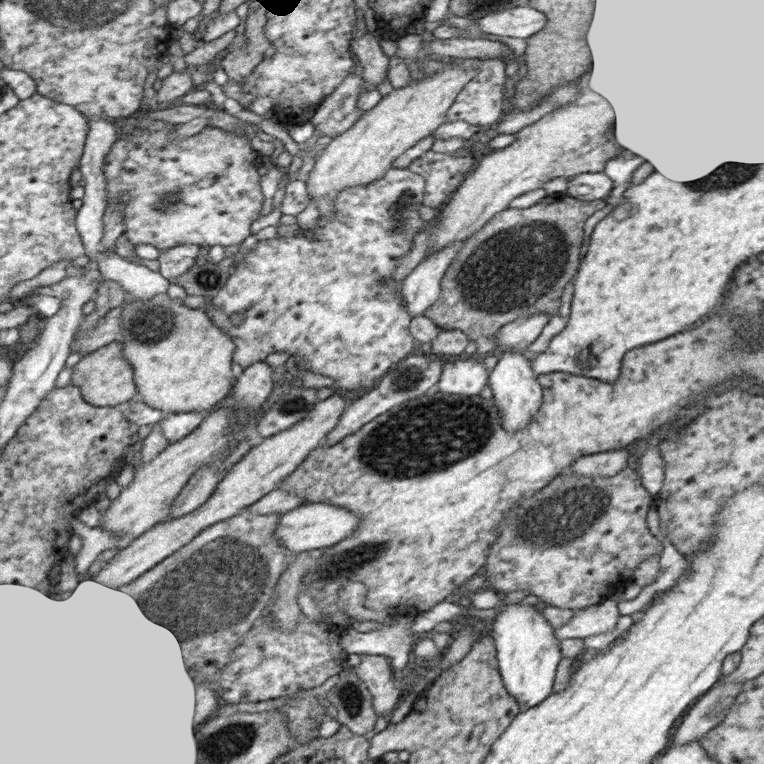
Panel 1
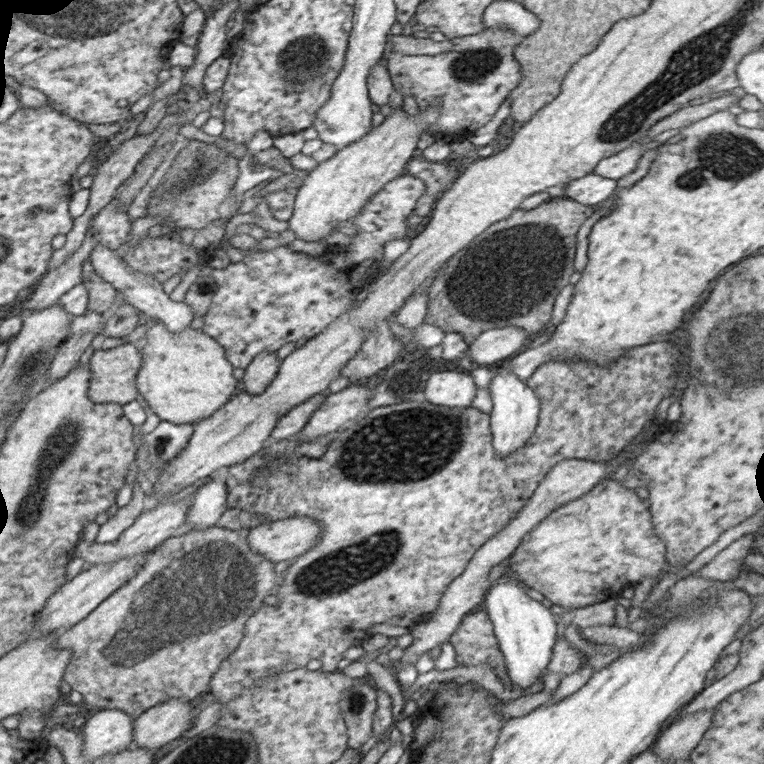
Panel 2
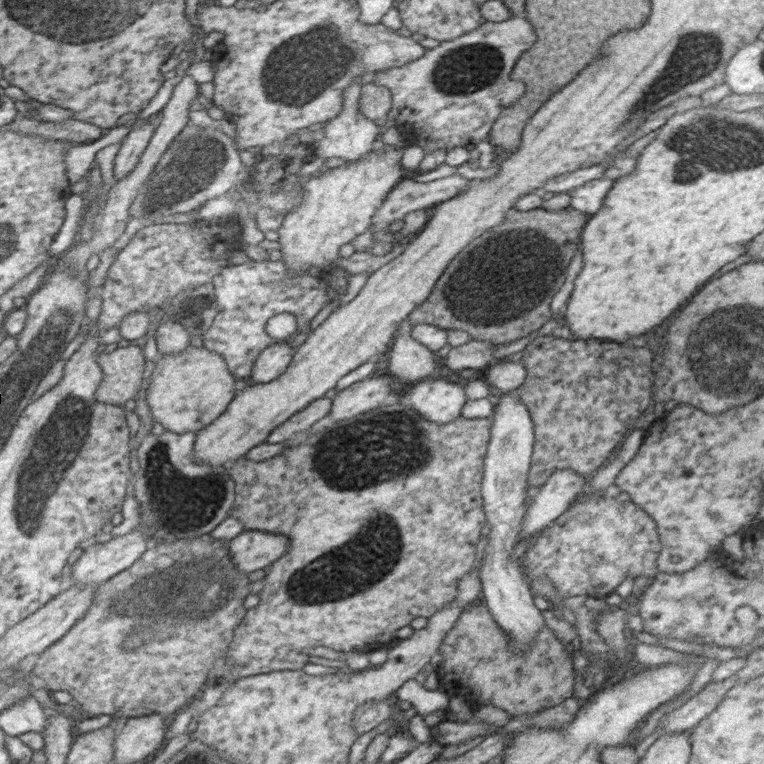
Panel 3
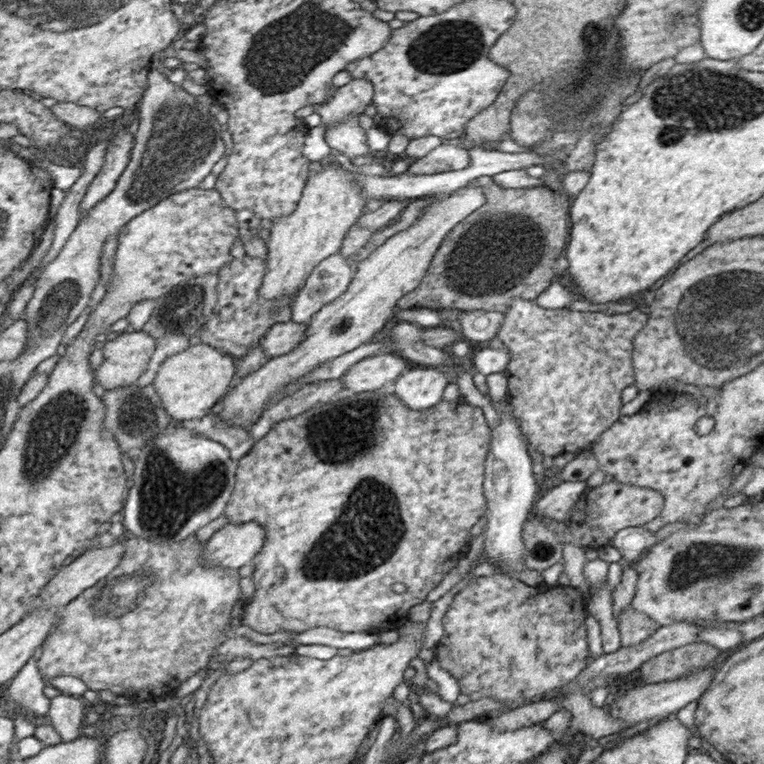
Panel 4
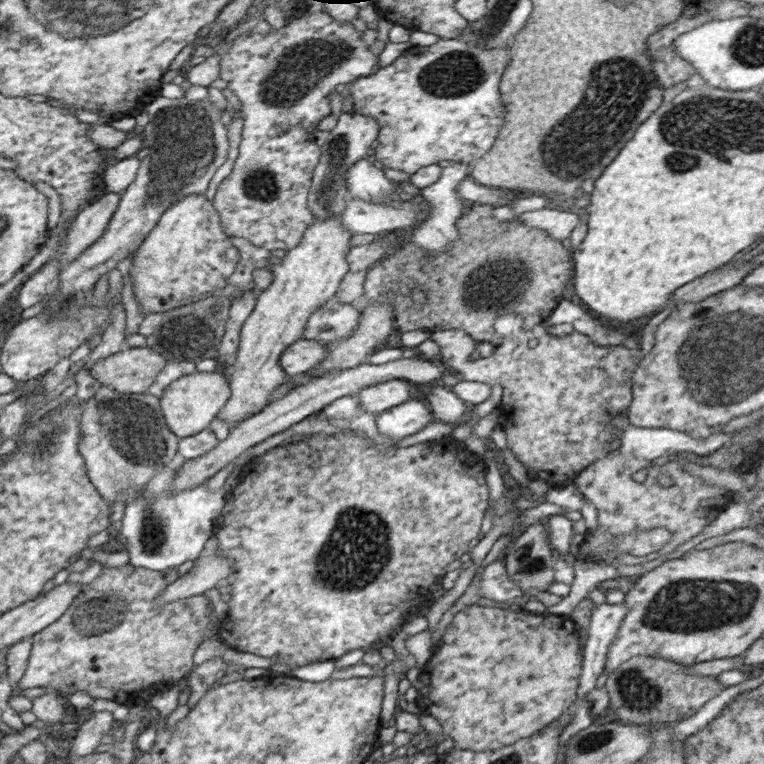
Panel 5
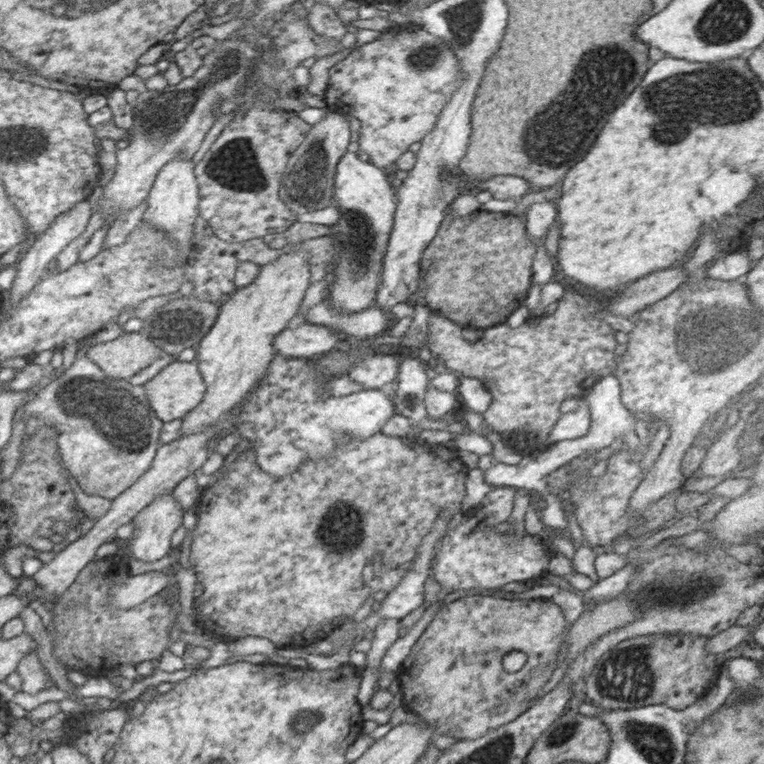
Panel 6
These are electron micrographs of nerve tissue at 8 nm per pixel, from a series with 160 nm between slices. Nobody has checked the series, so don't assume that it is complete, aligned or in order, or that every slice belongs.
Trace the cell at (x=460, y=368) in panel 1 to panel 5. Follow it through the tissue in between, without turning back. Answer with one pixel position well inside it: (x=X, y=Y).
(x=413, y=415)

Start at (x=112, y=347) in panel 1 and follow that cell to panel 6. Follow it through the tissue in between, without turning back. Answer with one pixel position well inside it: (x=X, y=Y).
(x=130, y=354)

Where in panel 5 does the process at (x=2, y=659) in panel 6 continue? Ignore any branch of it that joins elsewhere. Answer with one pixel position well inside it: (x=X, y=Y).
(x=122, y=646)

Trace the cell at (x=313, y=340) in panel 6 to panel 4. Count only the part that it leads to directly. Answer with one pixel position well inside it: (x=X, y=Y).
(x=282, y=338)

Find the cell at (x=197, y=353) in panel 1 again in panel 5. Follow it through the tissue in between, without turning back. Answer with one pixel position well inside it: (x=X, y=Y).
(x=190, y=404)

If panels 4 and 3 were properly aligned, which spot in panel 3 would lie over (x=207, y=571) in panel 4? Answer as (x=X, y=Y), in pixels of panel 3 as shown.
(x=200, y=587)

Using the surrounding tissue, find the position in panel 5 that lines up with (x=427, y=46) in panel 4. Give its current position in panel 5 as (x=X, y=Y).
(x=440, y=71)

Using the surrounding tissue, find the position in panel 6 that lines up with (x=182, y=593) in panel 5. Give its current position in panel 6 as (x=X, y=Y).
(x=169, y=577)

